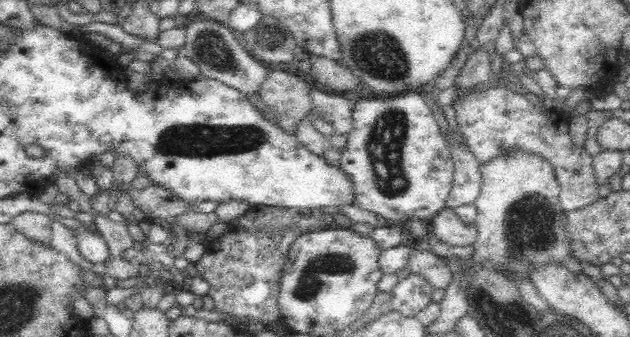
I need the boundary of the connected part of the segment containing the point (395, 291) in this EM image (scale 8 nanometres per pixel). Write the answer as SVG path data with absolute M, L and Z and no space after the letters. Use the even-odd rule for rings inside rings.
M410 273L406 278L399 278L398 284L389 293L392 311L414 318L432 303L434 291L430 281L422 275Z

